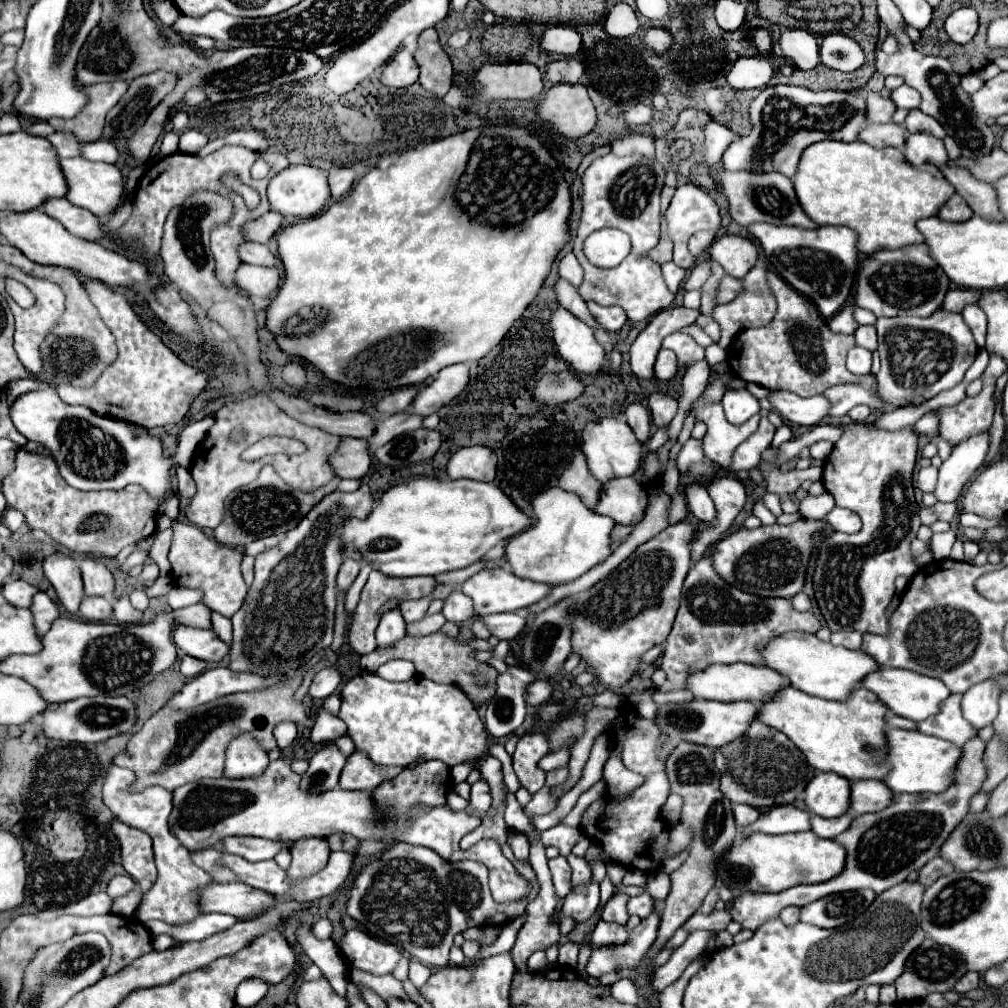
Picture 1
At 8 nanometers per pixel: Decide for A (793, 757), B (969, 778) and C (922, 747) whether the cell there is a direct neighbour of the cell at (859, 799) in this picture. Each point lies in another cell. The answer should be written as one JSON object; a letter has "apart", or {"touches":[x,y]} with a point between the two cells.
{"A":"apart","B":{"touches":[877,811]},"C":{"touches":[887,787]}}

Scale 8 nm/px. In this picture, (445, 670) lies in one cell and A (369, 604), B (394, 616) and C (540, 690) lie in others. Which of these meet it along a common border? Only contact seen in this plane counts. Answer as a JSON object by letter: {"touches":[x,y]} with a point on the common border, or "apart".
{"A":{"touches":[368,653]},"B":{"touches":[394,644]},"C":"apart"}

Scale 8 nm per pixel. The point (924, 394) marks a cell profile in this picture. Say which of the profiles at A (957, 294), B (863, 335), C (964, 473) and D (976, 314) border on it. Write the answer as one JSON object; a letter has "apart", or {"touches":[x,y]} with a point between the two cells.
{"A":{"touches":[950,311]},"B":{"touches":[877,337]},"C":"apart","D":{"touches":[970,331]}}

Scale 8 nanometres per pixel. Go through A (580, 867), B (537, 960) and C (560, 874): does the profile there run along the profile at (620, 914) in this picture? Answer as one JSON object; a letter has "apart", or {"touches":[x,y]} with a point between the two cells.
{"A":"apart","B":"apart","C":"apart"}

